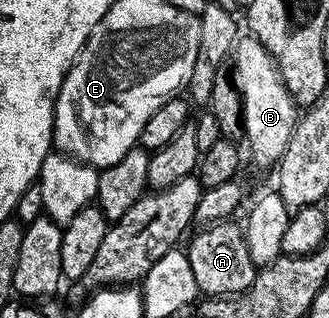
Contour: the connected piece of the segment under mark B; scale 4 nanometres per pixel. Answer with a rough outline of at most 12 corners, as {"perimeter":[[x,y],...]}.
{"perimeter":[[252,35],[233,46],[247,153],[276,166],[299,107]]}

